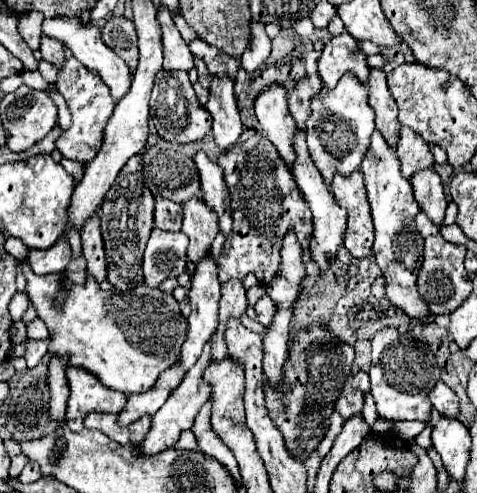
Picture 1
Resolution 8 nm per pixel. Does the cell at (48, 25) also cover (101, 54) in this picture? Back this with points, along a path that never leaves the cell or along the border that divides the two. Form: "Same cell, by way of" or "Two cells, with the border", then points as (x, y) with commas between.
Same cell, by way of (75, 40)

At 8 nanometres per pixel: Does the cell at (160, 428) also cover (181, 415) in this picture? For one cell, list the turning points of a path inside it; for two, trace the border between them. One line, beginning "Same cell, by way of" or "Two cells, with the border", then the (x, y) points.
Same cell, by way of (167, 417)

